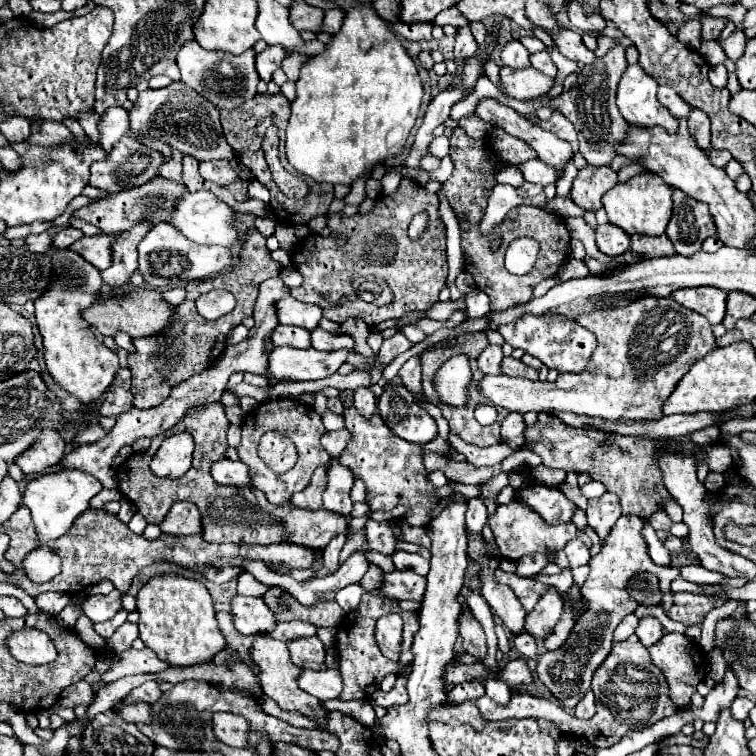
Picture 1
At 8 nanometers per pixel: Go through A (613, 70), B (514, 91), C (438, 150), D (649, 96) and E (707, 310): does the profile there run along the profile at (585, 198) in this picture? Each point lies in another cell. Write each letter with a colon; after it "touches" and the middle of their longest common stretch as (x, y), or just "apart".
A: touches (598, 166)
B: apart
C: apart
D: apart
E: apart

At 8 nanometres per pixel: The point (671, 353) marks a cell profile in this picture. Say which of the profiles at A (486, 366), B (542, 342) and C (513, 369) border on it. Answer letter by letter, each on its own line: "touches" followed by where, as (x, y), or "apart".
A: touches (492, 374)
B: touches (591, 353)
C: touches (518, 376)

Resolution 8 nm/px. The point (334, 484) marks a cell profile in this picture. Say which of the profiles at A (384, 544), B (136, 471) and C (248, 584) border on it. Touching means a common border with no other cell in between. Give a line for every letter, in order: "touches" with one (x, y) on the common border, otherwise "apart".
A: apart
B: touches (336, 512)
C: apart

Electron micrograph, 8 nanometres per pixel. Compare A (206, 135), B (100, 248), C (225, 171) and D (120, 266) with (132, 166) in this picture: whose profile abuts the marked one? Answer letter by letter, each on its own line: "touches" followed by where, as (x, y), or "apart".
A: touches (135, 136)
B: apart
C: apart
D: apart

